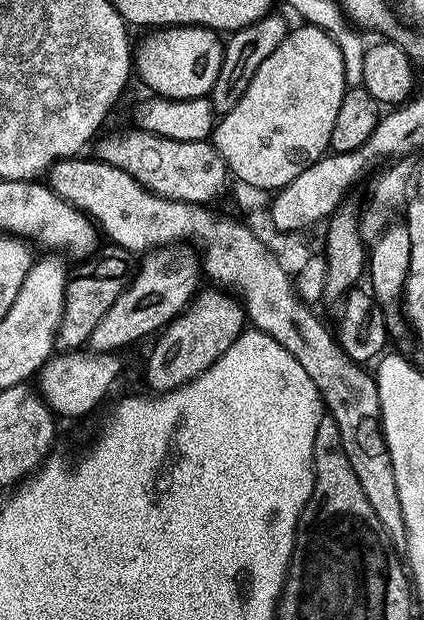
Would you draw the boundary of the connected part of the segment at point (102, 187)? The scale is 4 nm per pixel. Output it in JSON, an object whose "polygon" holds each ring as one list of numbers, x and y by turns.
{"polygon":[[74,157,72,159,59,159,47,172,47,186,54,191,60,199,66,199,72,207,78,207,94,220,110,244,124,247,130,253,144,253,152,251,154,247,164,247,184,241,198,248,205,247,205,259,203,255,203,275,209,278,210,284,232,293,240,299,248,322,256,330,264,335,270,335,283,349,287,349,299,361,303,369,307,369,307,377,315,381,318,391,328,414,339,425,341,444,347,453,347,461,351,461,351,469,355,469,355,477,359,477,359,489,363,489,363,497,367,497,367,505,375,509,375,517,379,517,379,525,383,529,386,539,394,548,408,548,407,525,403,521,403,505,399,505,399,487,395,485,395,469,391,465,389,446,385,444,385,436,380,423,376,423,373,415,381,415,379,405,379,393,377,392,377,380,369,375,364,366,356,363,349,367,349,356,338,344,334,332,329,331,321,324,321,319,313,315,314,308,304,303,297,293,294,280,283,271,279,261,269,251,245,221,240,218,228,219,225,215,216,215,209,211,208,206,200,203,185,203,181,199,164,199,162,195,155,195,146,187,141,187,135,177,123,173,121,169,115,169,111,165,100,160,86,157]]}

